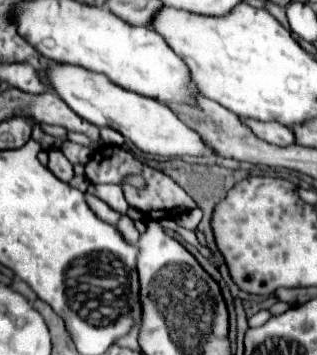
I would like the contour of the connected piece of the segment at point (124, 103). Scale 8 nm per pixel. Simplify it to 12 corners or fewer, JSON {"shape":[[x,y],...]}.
{"shape":[[51,66],[83,120],[167,160],[215,154],[169,106],[81,66]]}

